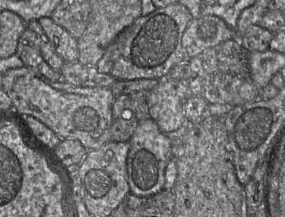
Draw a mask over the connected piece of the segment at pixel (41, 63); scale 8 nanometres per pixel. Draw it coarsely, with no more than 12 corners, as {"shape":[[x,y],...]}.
{"shape":[[26,28],[16,55],[51,81],[64,81],[41,54],[46,40]]}

